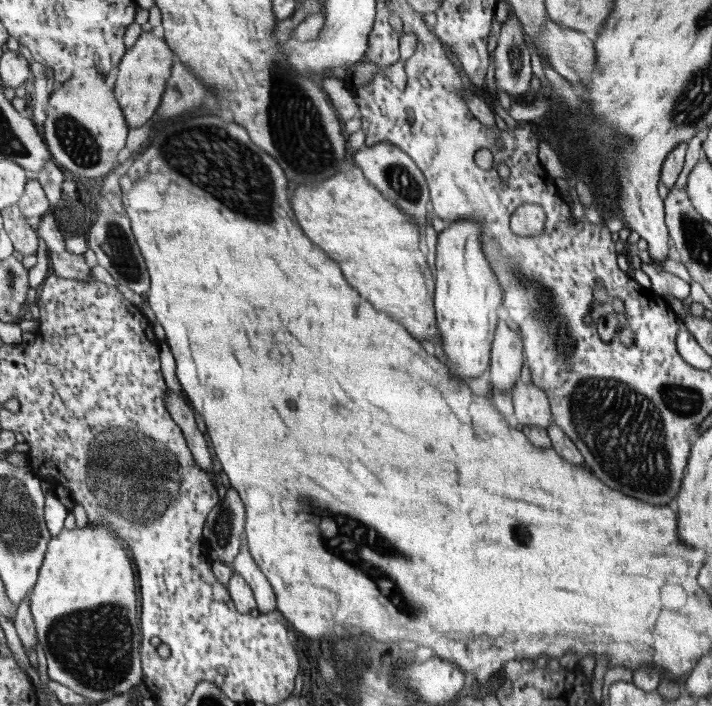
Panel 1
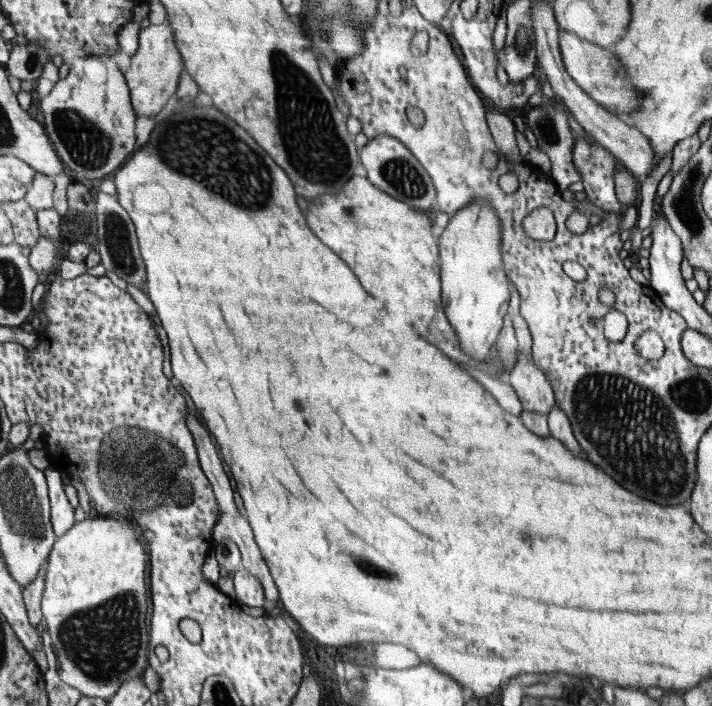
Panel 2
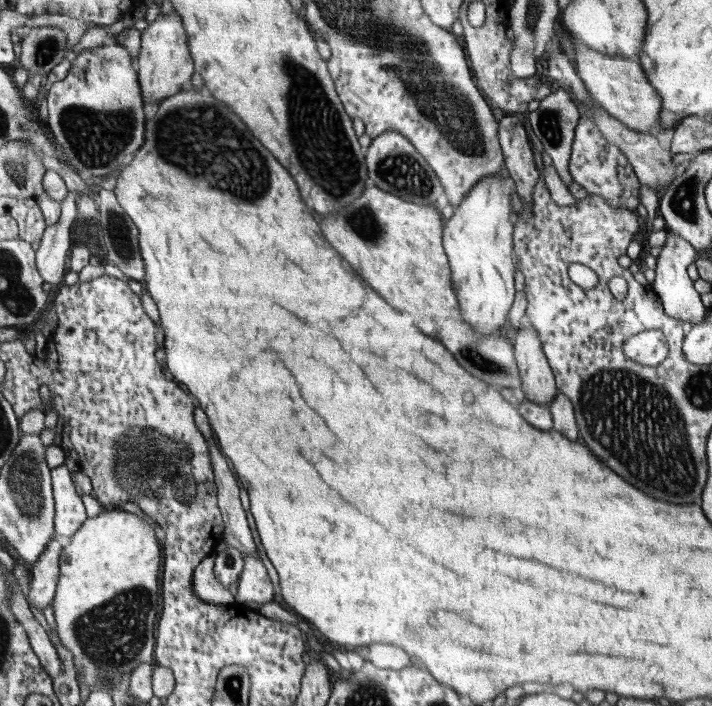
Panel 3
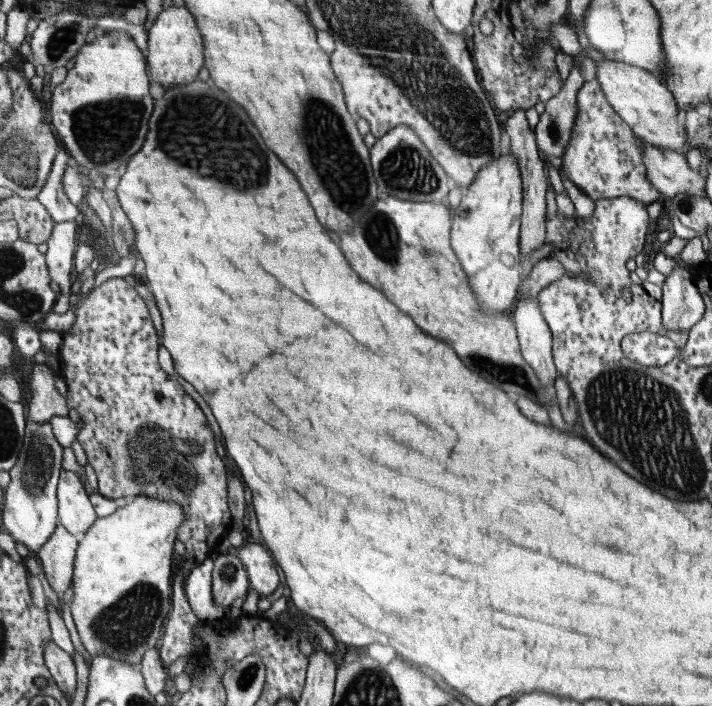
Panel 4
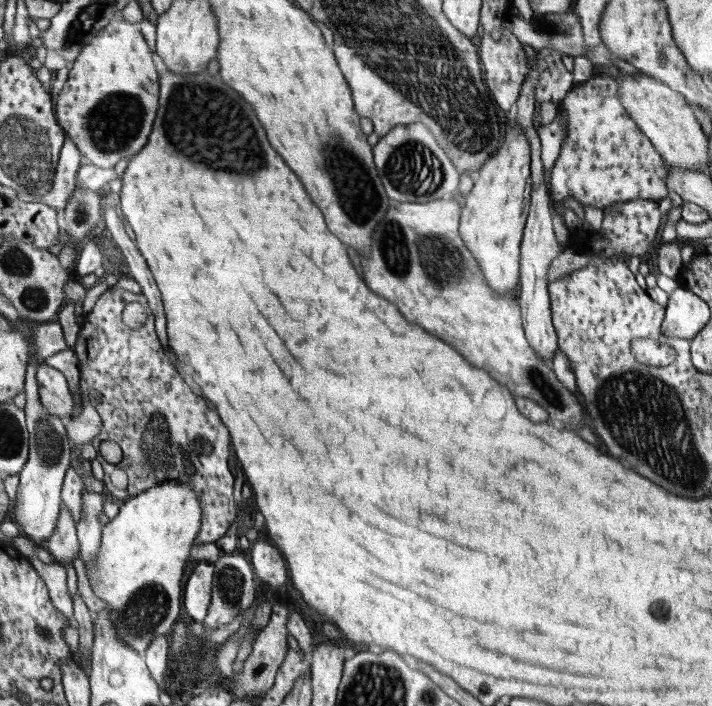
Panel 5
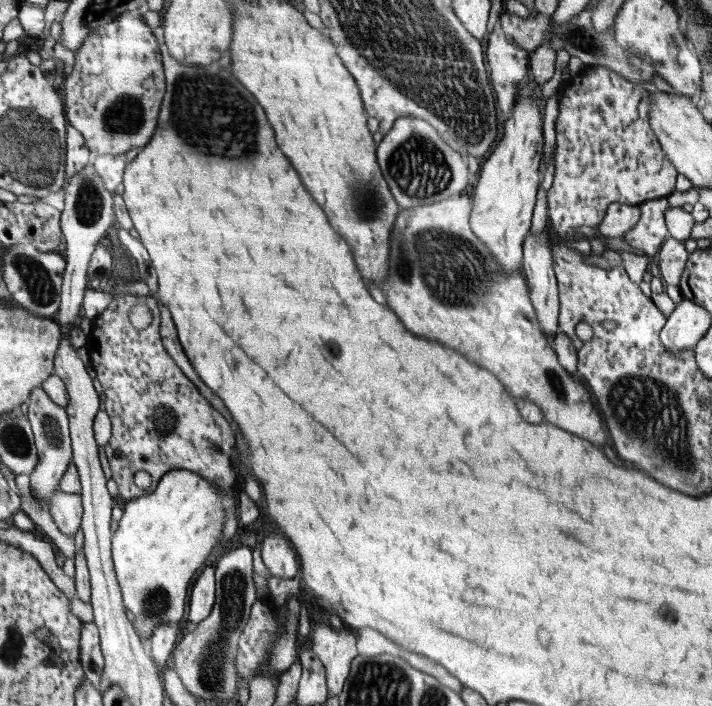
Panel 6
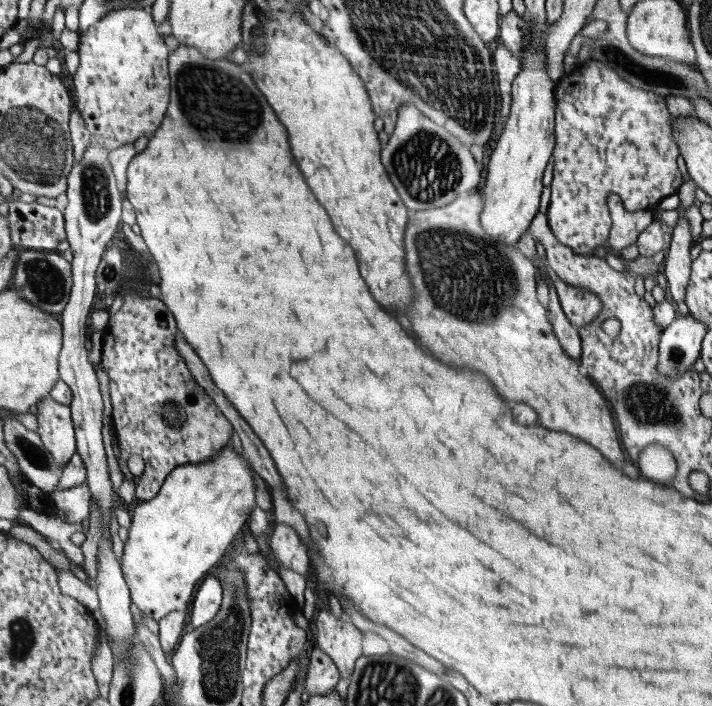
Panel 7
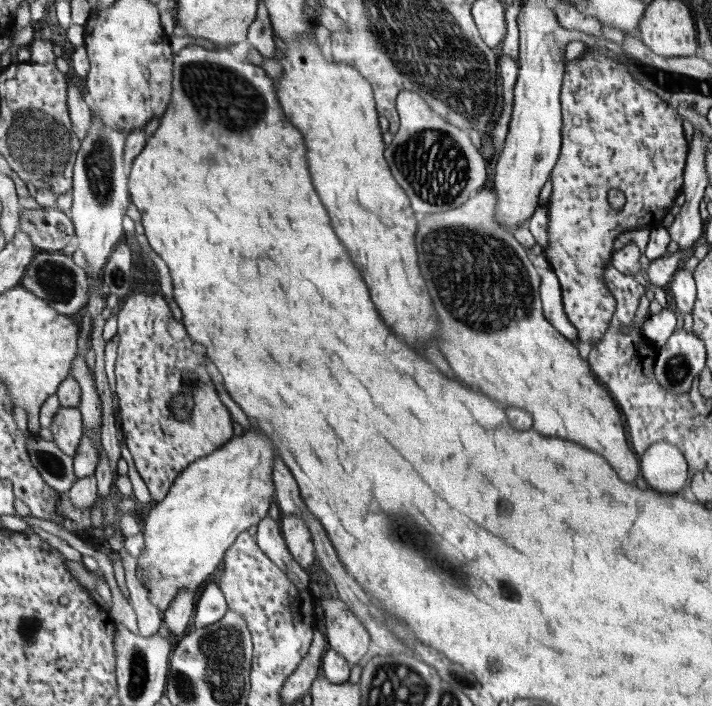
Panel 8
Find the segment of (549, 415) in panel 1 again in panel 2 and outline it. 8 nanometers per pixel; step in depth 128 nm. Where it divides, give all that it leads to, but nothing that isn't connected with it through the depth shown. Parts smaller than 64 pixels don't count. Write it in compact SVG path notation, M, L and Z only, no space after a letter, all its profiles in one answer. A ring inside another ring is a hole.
M518 352L516 364L508 371L507 380L518 395L524 411L547 415L556 406L553 385L533 358Z

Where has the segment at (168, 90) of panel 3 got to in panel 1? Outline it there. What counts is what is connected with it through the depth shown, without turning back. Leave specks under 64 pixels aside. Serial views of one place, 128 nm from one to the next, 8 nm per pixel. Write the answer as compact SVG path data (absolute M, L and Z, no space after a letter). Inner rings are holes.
M142 31L136 44L126 51L125 57L121 58L113 89L130 129L137 129L151 122L161 105L161 98L165 94L176 60L172 48L168 46L162 35L154 31Z

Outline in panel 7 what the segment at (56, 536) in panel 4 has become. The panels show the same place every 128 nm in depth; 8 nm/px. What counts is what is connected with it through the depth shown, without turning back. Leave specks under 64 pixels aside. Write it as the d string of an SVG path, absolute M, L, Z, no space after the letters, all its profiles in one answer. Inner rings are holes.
M86 483L54 491L51 493L51 498L56 516L66 524L80 524L90 514L92 494Z

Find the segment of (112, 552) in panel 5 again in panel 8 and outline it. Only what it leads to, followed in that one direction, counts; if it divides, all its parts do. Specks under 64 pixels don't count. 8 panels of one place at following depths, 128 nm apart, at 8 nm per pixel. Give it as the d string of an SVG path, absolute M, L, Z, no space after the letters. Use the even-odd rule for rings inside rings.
M254 426L242 435L235 434L232 441L210 453L209 457L190 464L178 475L169 494L162 501L146 507L143 518L146 551L137 558L137 570L145 570L147 580L142 584L148 590L148 600L161 613L169 609L178 594L186 590L196 592L196 588L204 584L212 572L216 572L222 558L225 558L224 552L228 552L238 536L268 517L275 497L272 482L274 456L274 444L266 434L260 432L258 426Z

